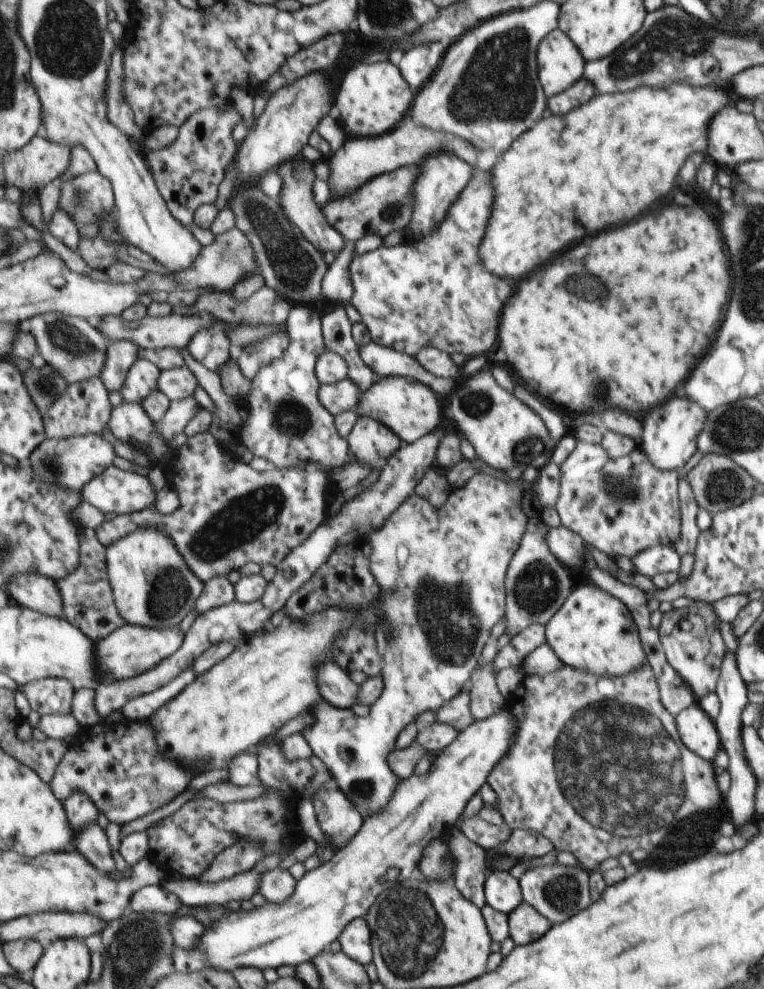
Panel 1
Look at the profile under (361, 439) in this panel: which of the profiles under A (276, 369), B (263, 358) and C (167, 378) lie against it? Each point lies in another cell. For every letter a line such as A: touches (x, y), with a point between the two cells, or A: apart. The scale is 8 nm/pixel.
A: touches (351, 449)
B: apart
C: apart

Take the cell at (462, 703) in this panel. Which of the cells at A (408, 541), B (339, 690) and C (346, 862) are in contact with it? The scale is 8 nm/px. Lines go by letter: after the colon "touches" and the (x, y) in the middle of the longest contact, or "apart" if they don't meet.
A: touches (448, 701)
B: apart
C: touches (468, 726)

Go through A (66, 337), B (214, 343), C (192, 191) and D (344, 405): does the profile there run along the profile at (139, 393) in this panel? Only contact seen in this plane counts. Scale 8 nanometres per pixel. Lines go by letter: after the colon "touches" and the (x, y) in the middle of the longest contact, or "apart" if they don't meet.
A: apart
B: apart
C: apart
D: apart

